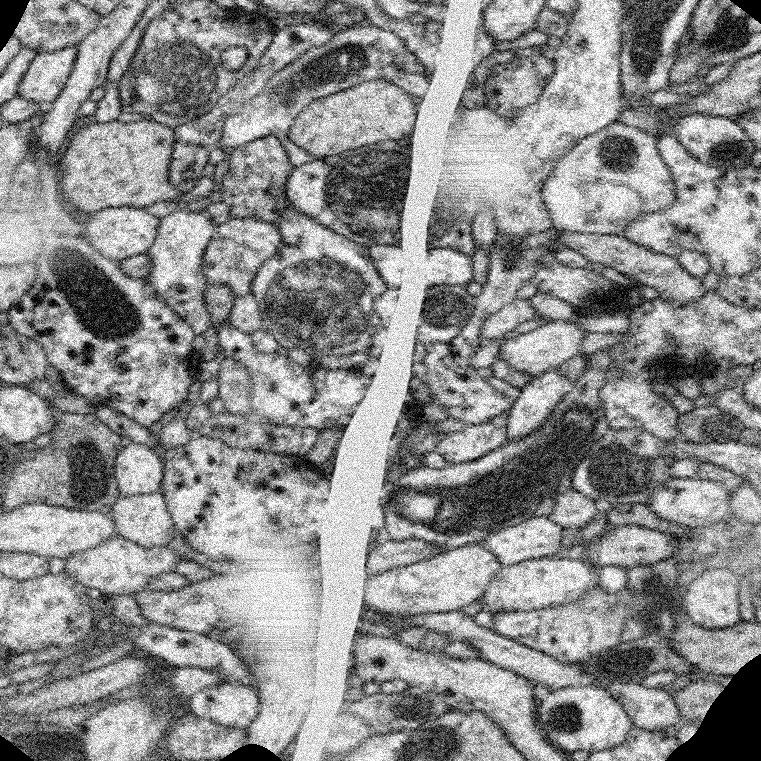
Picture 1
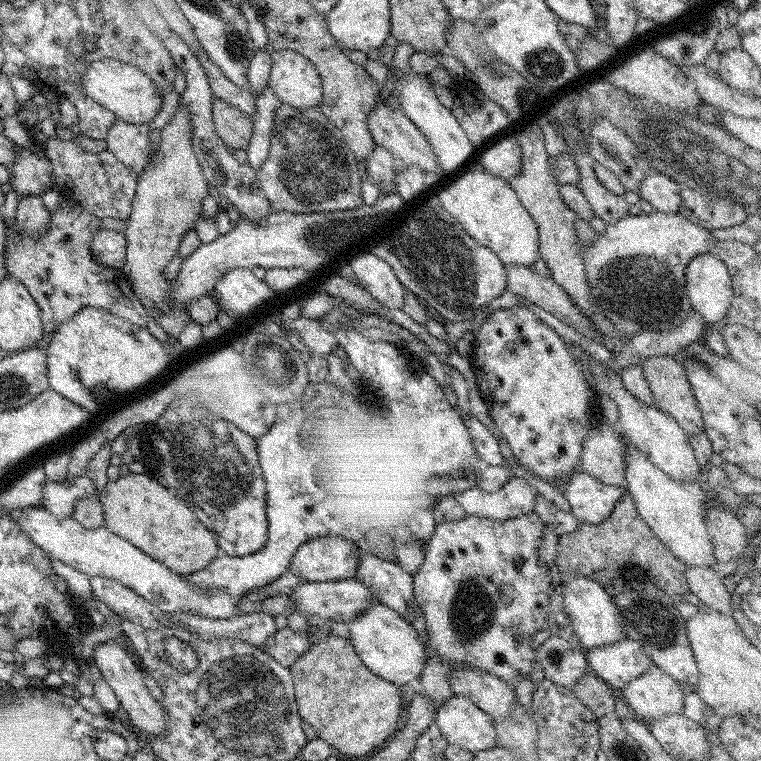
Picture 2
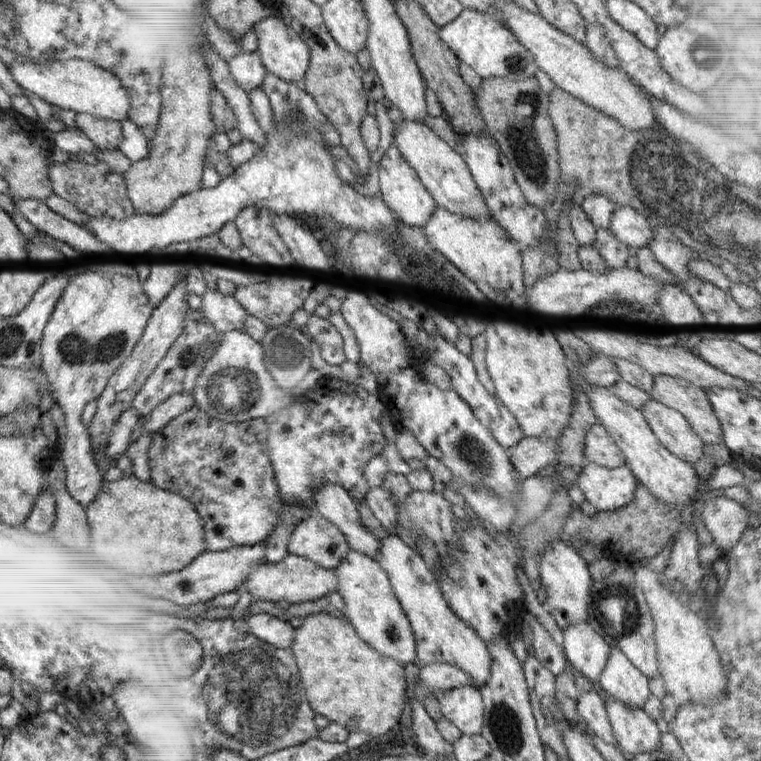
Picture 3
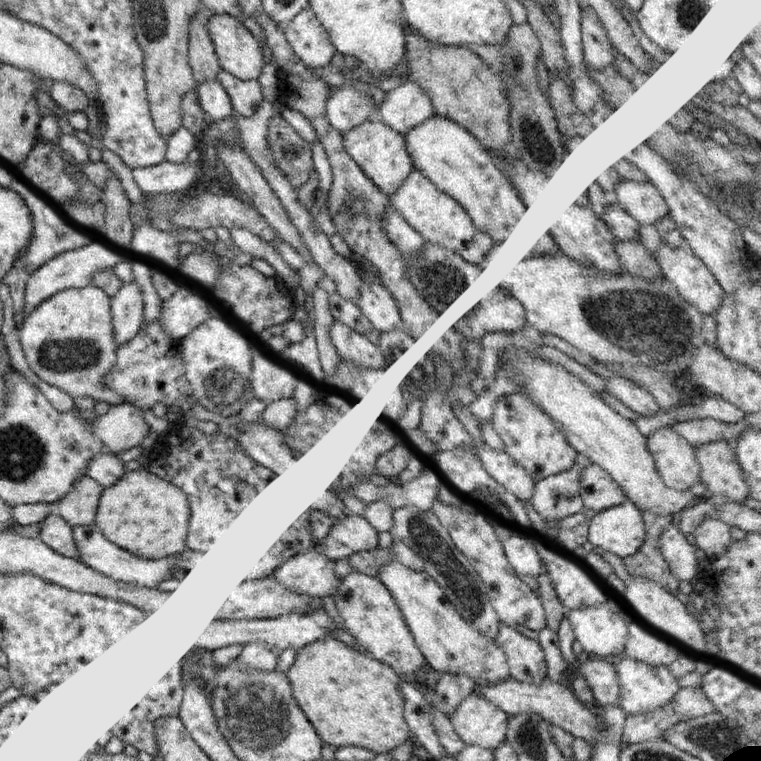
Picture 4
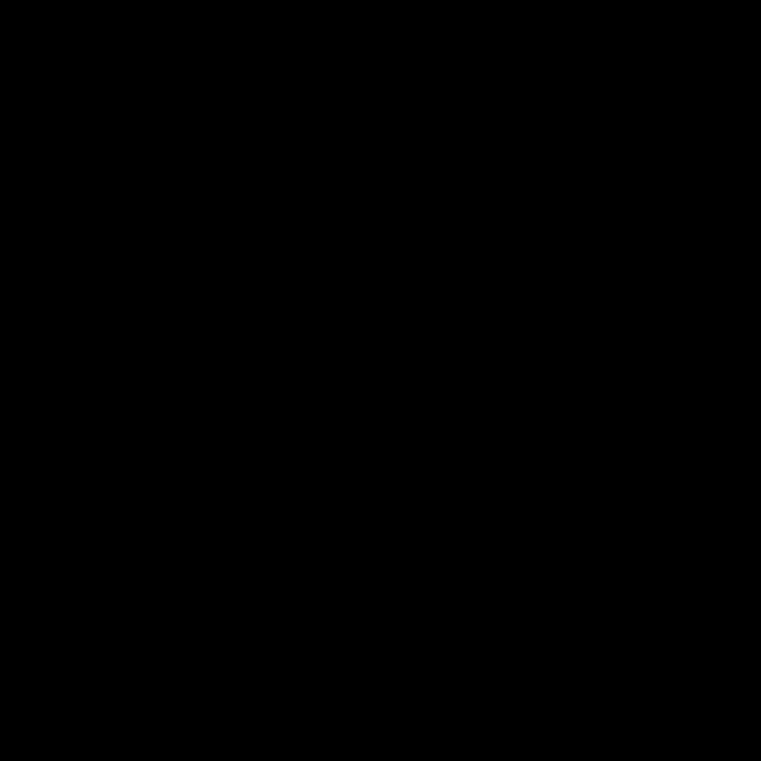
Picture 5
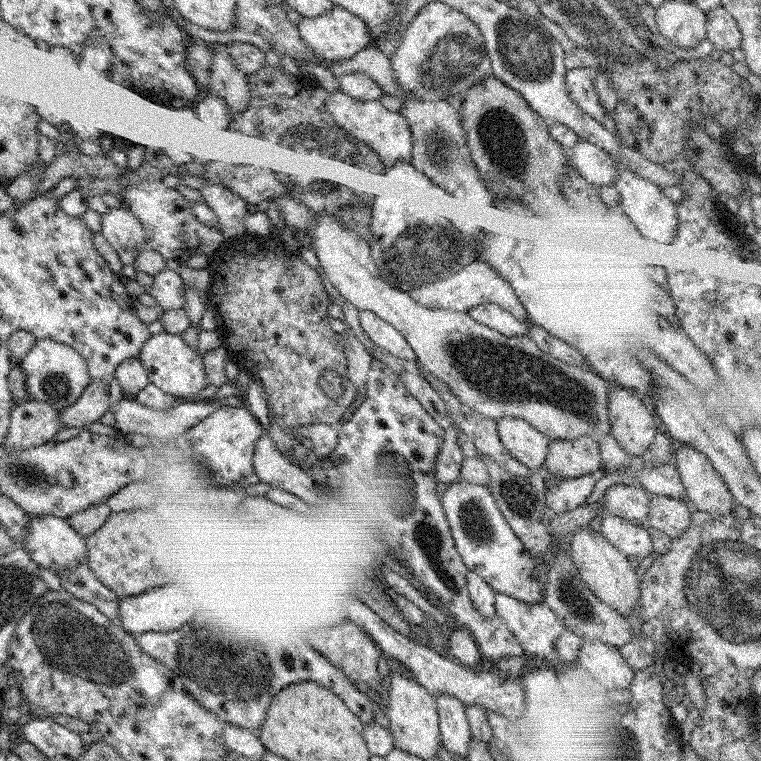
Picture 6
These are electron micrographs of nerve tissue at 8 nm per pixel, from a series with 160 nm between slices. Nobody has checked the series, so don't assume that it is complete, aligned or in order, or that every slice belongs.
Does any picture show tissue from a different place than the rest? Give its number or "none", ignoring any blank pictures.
none

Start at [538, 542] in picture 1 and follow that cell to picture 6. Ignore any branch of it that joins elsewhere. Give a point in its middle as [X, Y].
[366, 121]

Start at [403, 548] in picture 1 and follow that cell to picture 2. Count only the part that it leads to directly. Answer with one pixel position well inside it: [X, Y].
[541, 293]

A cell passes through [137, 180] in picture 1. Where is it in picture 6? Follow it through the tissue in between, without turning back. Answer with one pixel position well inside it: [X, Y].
[312, 727]

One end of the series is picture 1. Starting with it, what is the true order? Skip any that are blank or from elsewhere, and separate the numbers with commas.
1, 2, 3, 4, 6

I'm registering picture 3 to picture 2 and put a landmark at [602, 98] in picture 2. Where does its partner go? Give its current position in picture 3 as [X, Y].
[606, 138]

